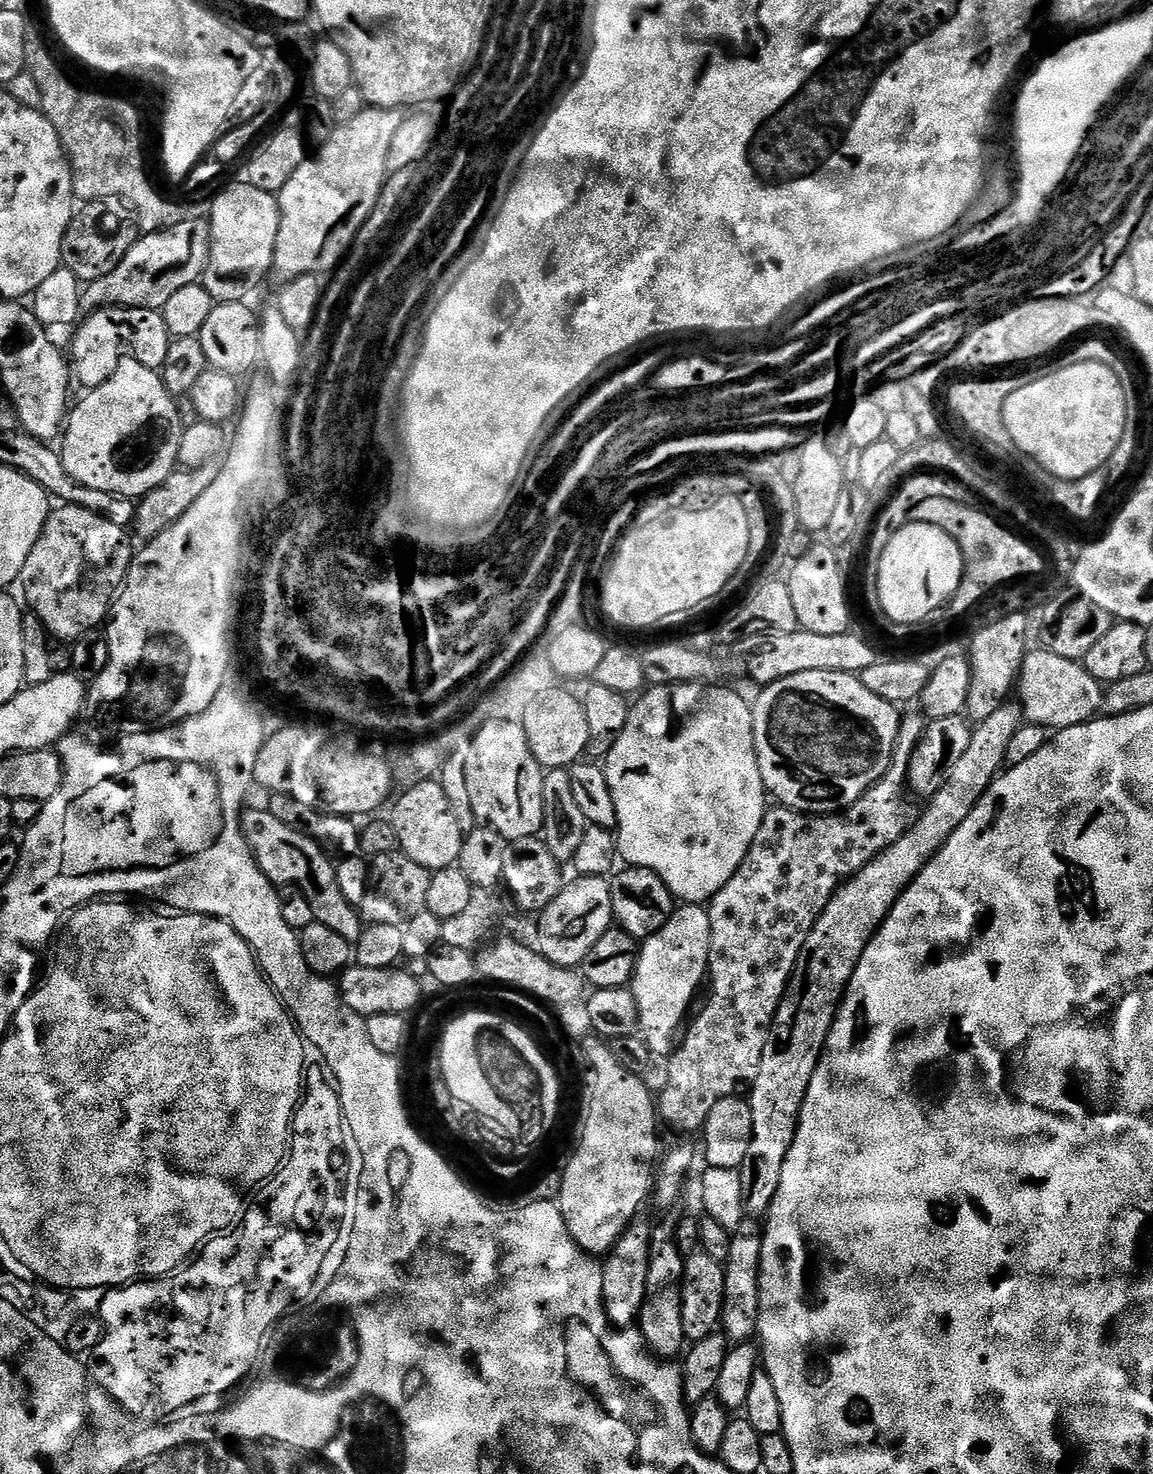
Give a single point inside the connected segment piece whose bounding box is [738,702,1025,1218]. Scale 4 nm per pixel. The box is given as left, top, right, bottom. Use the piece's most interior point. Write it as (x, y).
(835, 944)

